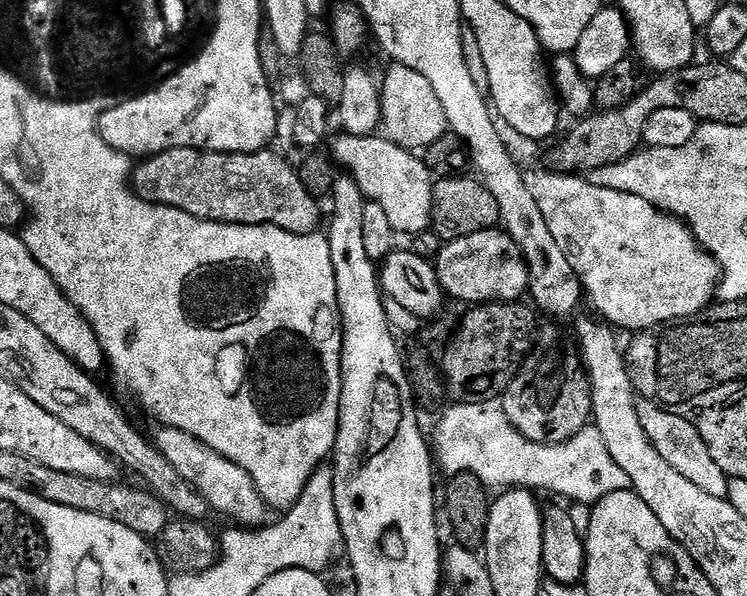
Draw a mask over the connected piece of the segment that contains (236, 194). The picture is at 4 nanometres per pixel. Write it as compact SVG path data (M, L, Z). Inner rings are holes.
M171 148L135 165L134 188L151 204L165 204L216 224L271 224L294 234L317 231L321 227L321 205L302 186L297 169L272 151L206 152L202 148Z

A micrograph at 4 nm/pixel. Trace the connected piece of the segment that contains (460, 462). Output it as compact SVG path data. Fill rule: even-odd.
M499 399L473 404L453 403L440 416L434 440L434 460L448 471L448 474L469 472L484 484L485 489L507 490L526 488L553 492L565 496L569 502L595 505L606 494L626 492L631 489L626 470L610 458L606 442L584 440L583 435L575 436L566 444L535 444L526 439L504 413Z

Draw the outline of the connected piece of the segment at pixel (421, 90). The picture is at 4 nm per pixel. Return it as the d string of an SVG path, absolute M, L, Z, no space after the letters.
M393 63L391 67L392 69L382 76L380 86L380 105L382 106L380 123L383 135L398 146L409 150L429 148L449 131L446 110L442 110L442 102L438 102L438 94L434 94L430 82L426 82L426 78L418 74L418 70L410 70L410 66L397 63Z

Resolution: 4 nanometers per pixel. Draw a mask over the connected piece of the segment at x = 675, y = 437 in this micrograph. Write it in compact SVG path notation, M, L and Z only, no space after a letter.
M646 399L637 403L636 410L642 422L642 430L646 430L654 450L658 450L658 454L662 454L662 458L666 458L666 462L670 462L670 466L682 474L682 478L690 478L694 486L700 487L706 494L714 494L714 498L727 497L730 477L722 470L722 466L718 466L718 462L714 462L706 442L702 442L702 434L698 434L698 430L694 430L686 418L678 418L678 414L667 412L659 404Z

